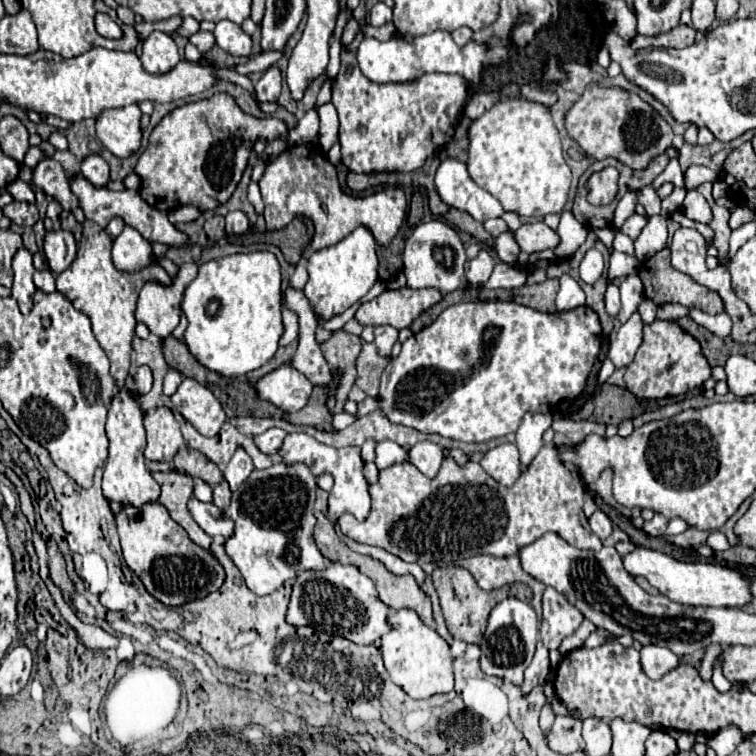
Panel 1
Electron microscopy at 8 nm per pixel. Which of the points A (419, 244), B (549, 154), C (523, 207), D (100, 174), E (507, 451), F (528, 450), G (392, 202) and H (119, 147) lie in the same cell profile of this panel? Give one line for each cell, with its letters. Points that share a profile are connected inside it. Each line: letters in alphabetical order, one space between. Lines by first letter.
A
B C
D
E
F
G
H

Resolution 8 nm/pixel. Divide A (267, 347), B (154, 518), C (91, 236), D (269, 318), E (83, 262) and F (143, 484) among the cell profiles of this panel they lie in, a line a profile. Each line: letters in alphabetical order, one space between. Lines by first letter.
A D
B
C E
F

